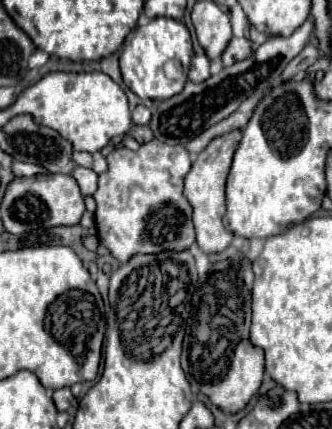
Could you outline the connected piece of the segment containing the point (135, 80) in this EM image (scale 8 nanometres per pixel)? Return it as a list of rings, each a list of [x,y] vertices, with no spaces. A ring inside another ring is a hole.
[[[155,17],[147,25],[135,27],[125,39],[123,53],[119,57],[121,75],[125,85],[143,101],[145,99],[169,99],[177,95],[187,83],[187,71],[193,57],[191,33],[189,29],[171,17]],[[169,65],[175,65],[175,73],[169,71]]]

